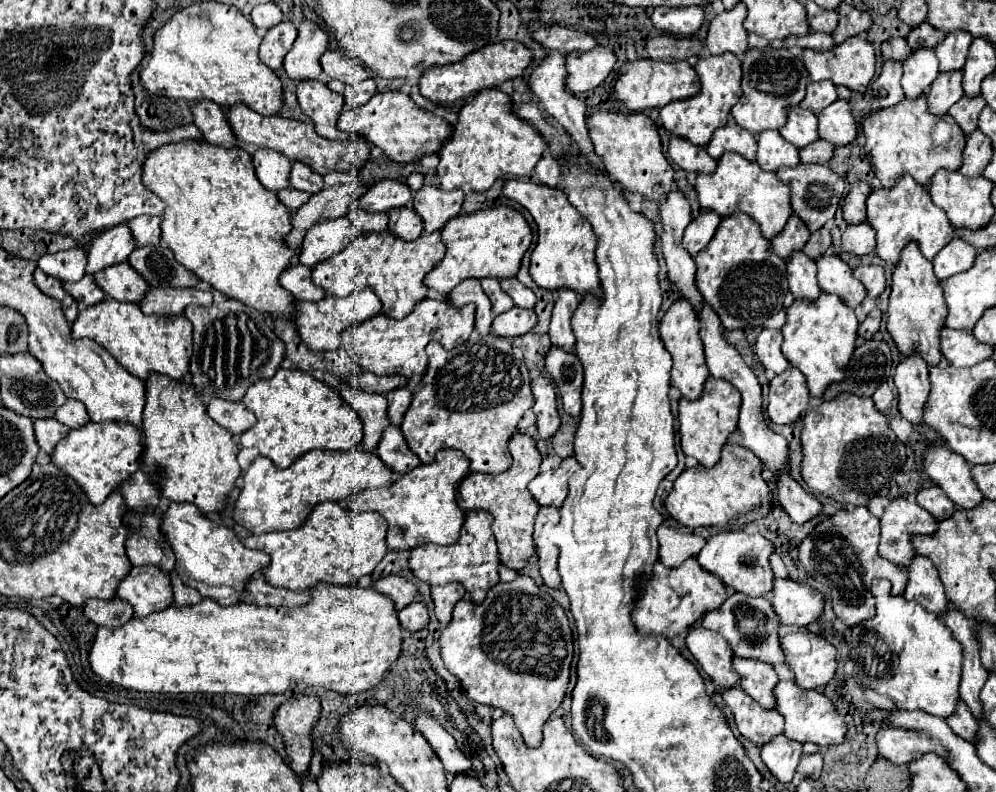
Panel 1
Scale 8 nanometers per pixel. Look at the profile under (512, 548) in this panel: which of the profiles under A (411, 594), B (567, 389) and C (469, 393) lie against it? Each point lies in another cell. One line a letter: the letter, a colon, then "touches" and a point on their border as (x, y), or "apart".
A: apart
B: apart
C: touches (506, 468)

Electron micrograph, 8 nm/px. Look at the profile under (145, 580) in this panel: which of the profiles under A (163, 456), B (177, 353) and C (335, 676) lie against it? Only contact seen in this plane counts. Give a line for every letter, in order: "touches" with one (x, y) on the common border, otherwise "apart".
A: apart
B: apart
C: touches (153, 612)

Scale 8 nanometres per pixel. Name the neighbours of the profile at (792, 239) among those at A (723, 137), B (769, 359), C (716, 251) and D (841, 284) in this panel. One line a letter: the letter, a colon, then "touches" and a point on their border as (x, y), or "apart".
A: apart
B: apart
C: touches (775, 252)
D: apart

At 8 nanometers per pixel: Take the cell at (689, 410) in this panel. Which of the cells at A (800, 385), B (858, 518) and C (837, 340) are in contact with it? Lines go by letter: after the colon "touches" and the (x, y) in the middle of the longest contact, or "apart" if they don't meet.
A: apart
B: apart
C: apart

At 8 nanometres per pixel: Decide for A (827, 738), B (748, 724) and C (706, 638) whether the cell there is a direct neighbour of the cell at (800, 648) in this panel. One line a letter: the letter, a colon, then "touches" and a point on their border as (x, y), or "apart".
A: touches (804, 688)
B: apart
C: apart

